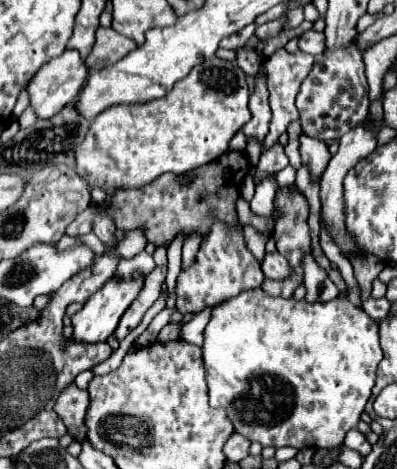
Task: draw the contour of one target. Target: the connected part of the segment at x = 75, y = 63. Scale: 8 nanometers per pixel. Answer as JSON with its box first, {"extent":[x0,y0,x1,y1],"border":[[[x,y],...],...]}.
{"extent":[28,49,88,119],"border":[[[66,49],[60,57],[50,59],[42,69],[32,77],[28,83],[28,93],[30,93],[30,105],[36,109],[40,119],[50,119],[56,115],[66,103],[74,101],[74,97],[80,93],[80,87],[84,85],[88,75],[88,67],[74,49]]]}

